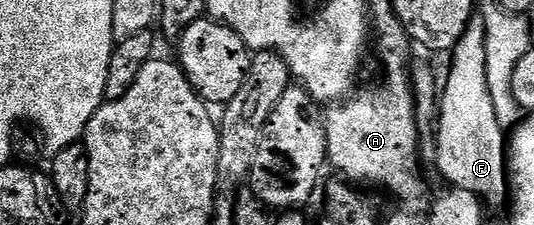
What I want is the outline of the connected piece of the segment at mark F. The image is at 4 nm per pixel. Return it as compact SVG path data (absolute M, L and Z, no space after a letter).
M480 16L470 19L464 36L460 36L449 58L450 75L446 86L444 82L440 90L440 121L436 126L438 170L451 187L472 192L483 203L505 207L508 202L508 134L496 116L496 104L490 91L484 19Z

